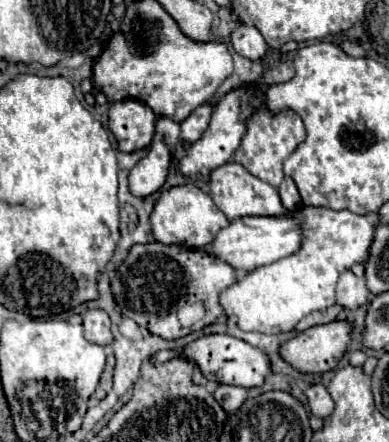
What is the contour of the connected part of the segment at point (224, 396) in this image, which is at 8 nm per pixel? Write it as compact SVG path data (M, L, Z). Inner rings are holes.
M218 385L214 391L214 399L224 407L226 413L236 413L240 405L246 401L248 389L236 385Z

